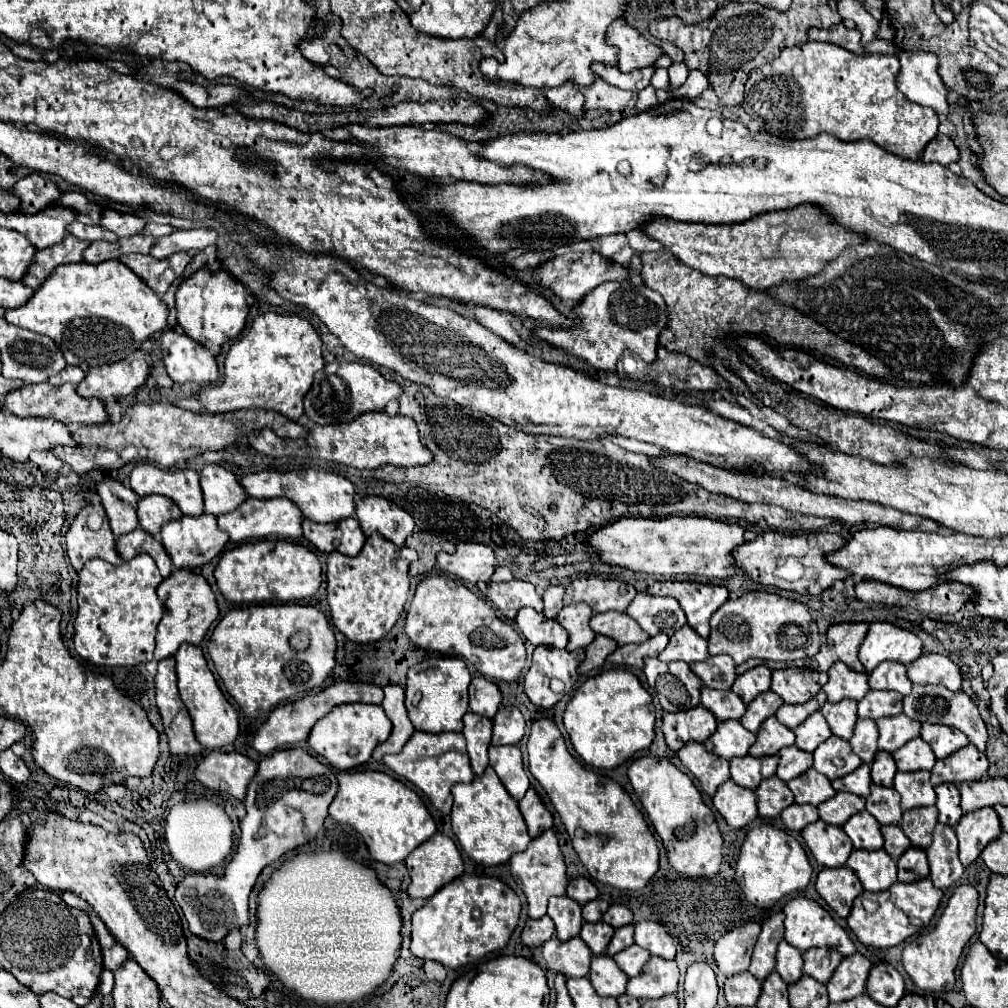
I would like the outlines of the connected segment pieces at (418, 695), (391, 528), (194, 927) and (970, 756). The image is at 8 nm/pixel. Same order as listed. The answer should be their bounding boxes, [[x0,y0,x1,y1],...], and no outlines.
[[405,657,471,733],[355,495,415,547],[175,749,337,943],[931,743,989,783]]

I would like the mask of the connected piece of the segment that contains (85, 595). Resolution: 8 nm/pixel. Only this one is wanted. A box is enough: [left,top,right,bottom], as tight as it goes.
[75,555,163,665]

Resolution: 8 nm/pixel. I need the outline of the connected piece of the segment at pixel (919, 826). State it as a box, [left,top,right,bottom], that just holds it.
[901,807,937,847]

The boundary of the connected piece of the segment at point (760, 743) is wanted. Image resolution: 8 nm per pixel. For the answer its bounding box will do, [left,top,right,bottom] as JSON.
[749,717,795,757]

